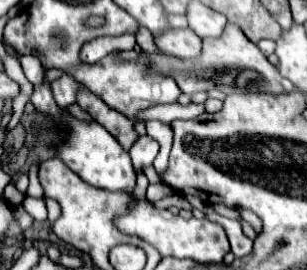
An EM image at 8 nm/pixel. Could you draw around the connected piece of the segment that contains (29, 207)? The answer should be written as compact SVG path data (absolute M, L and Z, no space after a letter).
M25 197L21 207L35 219L35 221L45 221L47 219L47 209L45 209L45 201L43 199L31 199Z

